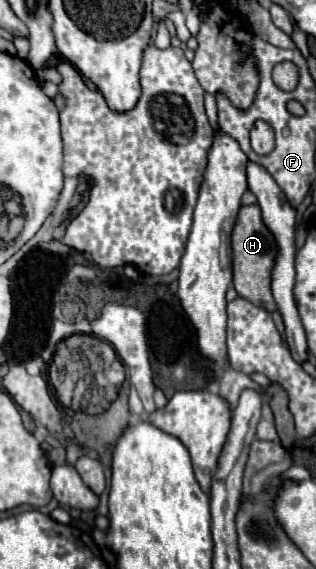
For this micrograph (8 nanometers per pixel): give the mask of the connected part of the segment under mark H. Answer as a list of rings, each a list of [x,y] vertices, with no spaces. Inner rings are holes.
[[[246,205],[240,207],[236,227],[232,231],[232,257],[234,257],[234,287],[240,297],[252,301],[254,305],[262,305],[268,313],[276,311],[276,303],[270,289],[270,277],[272,267],[276,259],[276,239],[270,233],[270,229],[264,225],[260,207],[258,205]]]

